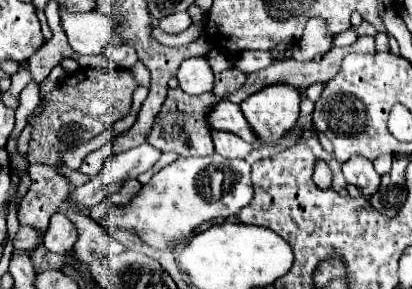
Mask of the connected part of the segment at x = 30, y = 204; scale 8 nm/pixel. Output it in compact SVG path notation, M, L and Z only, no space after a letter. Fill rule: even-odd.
M30 164L30 190L24 196L18 212L20 226L32 226L38 232L46 232L48 220L60 210L70 192L68 180L56 172L54 166Z

